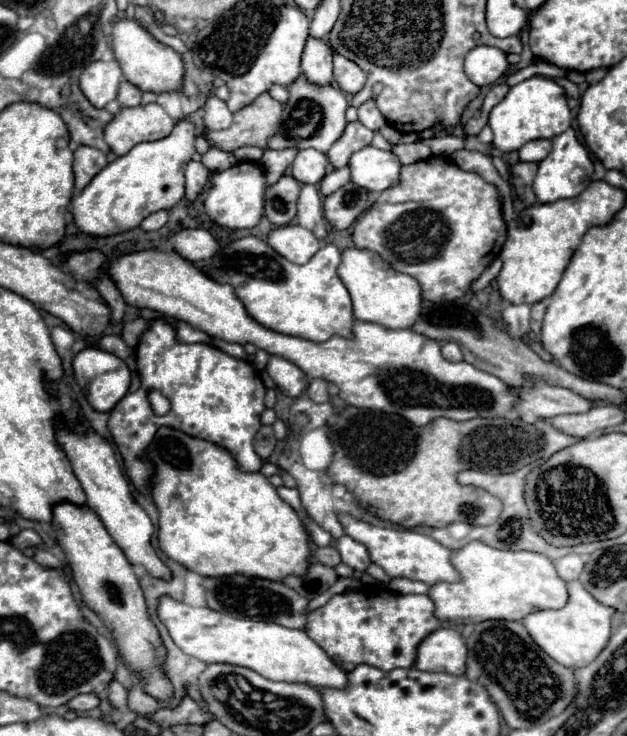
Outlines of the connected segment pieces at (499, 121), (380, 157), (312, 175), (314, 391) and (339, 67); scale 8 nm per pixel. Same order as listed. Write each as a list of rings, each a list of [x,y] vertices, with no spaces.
[[[532,76],[516,86],[500,100],[488,114],[488,126],[494,134],[494,148],[500,152],[514,152],[520,150],[526,142],[538,138],[554,138],[560,132],[570,128],[570,108],[566,104],[564,90],[550,78]]]
[[[364,146],[362,150],[350,156],[348,168],[354,184],[360,184],[360,188],[366,188],[372,192],[382,192],[384,188],[390,188],[392,184],[396,184],[402,164],[388,150]]]
[[[314,148],[300,150],[294,164],[292,176],[302,184],[318,184],[328,172],[328,156],[316,152]]]
[[[316,378],[308,386],[308,396],[314,402],[328,402],[328,382],[322,378]]]
[[[334,54],[334,80],[346,94],[356,94],[366,84],[366,72],[360,70],[352,60]]]

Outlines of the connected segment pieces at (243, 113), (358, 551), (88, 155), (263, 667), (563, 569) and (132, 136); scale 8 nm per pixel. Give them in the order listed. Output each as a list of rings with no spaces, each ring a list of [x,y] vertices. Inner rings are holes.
[[[266,92],[252,104],[244,106],[234,116],[234,124],[226,130],[206,130],[208,144],[212,148],[234,152],[242,146],[266,148],[268,140],[278,132],[282,104],[272,100]]]
[[[340,536],[340,538],[336,538],[334,546],[336,546],[336,550],[340,552],[342,562],[348,564],[350,568],[364,572],[364,570],[370,566],[368,550],[366,550],[362,544],[356,544],[354,540],[348,540],[348,536]]]
[[[80,146],[74,152],[74,174],[76,174],[76,188],[82,190],[104,166],[108,164],[106,154],[96,150],[96,148],[88,148],[88,146]]]
[[[170,596],[158,598],[156,614],[166,626],[174,644],[188,656],[194,656],[206,664],[224,662],[244,666],[260,672],[268,680],[292,680],[310,684],[312,688],[344,688],[344,670],[336,668],[336,664],[324,656],[324,650],[318,644],[312,644],[308,636],[304,636],[304,630],[292,630],[280,624],[248,618],[234,618],[206,606],[188,606]]]
[[[568,554],[568,556],[560,558],[560,560],[556,560],[554,566],[556,566],[558,576],[568,582],[568,580],[576,580],[580,576],[580,572],[584,568],[584,560],[578,554]]]
[[[142,104],[142,106],[134,106],[134,108],[120,108],[118,114],[112,116],[112,120],[106,124],[104,128],[104,140],[110,146],[110,150],[116,156],[124,156],[124,152],[128,152],[132,148],[132,144],[140,144],[144,140],[160,140],[164,136],[168,136],[168,132],[172,132],[172,124],[176,124],[160,104]]]

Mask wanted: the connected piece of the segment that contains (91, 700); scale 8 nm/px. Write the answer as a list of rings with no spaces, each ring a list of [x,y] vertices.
[[[80,694],[80,696],[74,696],[72,700],[68,700],[66,706],[74,712],[86,712],[86,710],[92,710],[98,706],[98,696],[96,694]]]

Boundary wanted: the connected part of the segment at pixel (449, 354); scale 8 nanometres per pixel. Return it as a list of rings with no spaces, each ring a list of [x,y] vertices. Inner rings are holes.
[[[446,342],[442,346],[442,356],[450,362],[460,362],[462,360],[462,352],[460,352],[460,346],[458,344],[452,344],[452,342]]]

